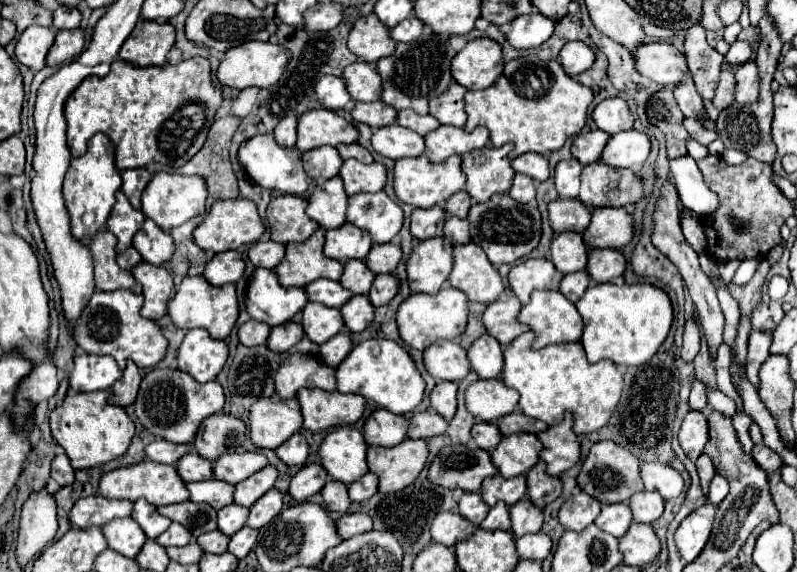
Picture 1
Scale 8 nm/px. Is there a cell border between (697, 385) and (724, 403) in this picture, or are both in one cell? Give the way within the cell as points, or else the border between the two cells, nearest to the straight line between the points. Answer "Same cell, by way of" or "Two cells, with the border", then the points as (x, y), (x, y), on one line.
Two cells, with the border (705, 384), (708, 409)

